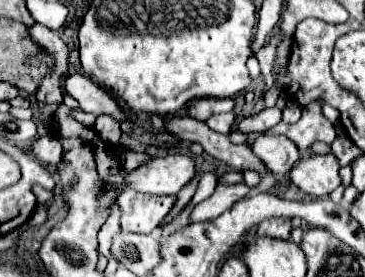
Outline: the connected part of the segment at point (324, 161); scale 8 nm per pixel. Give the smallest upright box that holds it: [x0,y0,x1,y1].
[289,154,339,198]

